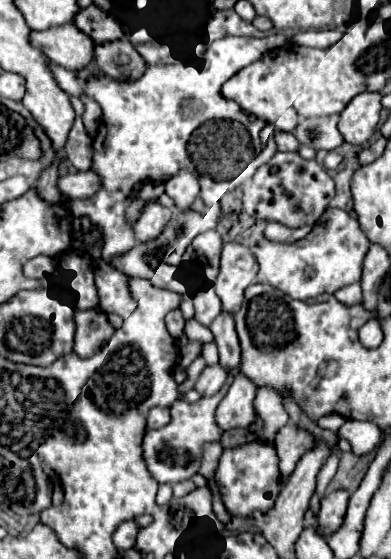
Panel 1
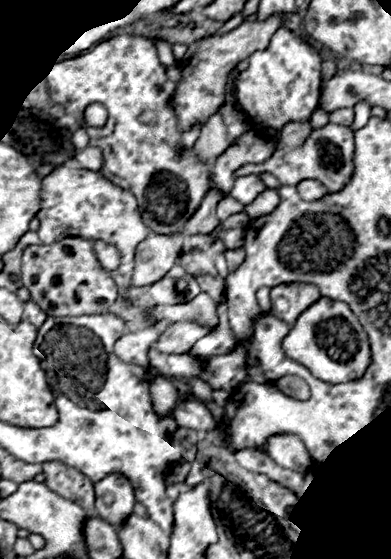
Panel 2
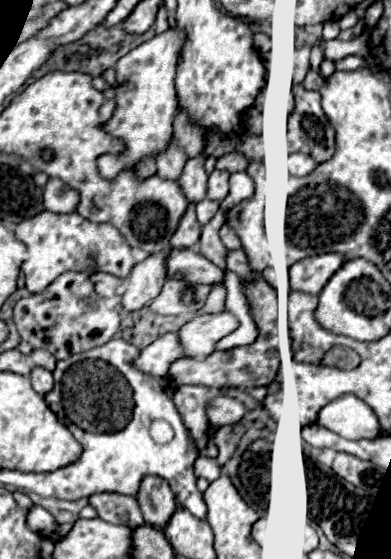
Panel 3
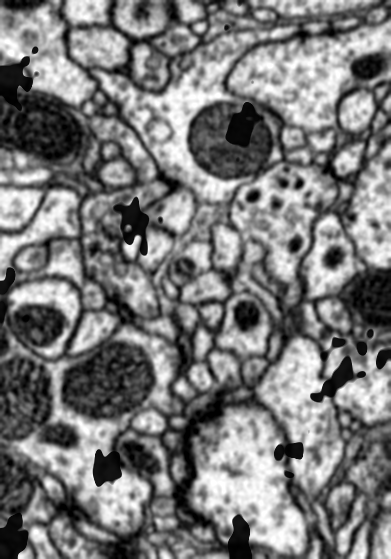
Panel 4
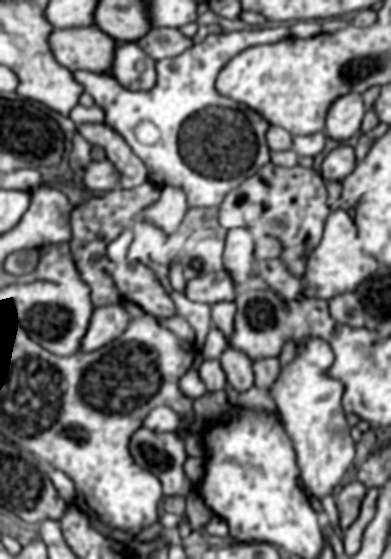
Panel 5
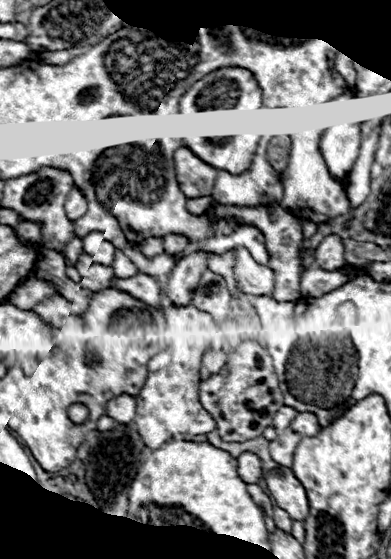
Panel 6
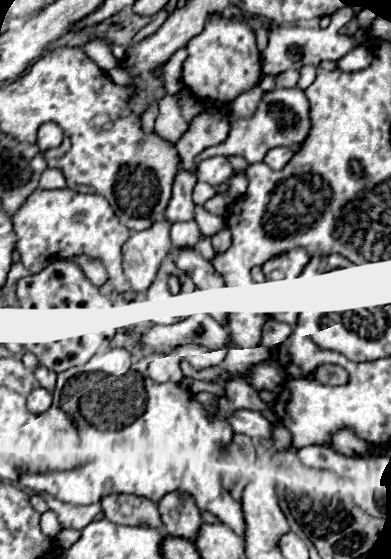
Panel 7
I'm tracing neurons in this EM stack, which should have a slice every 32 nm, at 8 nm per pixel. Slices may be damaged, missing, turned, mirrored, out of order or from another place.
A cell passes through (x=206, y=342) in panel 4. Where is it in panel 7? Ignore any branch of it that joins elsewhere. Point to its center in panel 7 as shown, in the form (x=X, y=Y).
(x=202, y=191)

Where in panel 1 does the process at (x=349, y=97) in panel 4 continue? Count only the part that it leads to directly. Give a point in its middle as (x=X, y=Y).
(x=357, y=121)

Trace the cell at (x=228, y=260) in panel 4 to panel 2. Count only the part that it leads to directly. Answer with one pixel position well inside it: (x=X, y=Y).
(x=155, y=255)

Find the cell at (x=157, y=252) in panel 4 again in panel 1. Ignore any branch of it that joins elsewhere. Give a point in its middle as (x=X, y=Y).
(x=151, y=225)

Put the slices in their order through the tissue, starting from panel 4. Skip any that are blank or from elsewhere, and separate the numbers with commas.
4, 5, 3, 6, 2, 7, 1

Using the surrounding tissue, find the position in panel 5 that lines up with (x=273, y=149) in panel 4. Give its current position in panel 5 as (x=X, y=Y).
(x=262, y=152)

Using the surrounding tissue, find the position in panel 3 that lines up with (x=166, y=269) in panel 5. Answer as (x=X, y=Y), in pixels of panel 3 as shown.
(x=225, y=301)

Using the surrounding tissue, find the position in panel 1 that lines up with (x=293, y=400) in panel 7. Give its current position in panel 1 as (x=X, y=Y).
(x=59, y=227)

